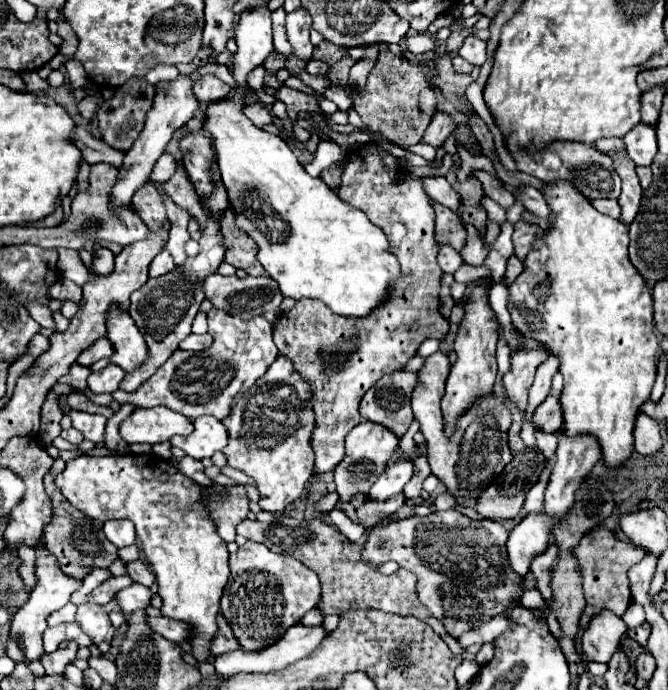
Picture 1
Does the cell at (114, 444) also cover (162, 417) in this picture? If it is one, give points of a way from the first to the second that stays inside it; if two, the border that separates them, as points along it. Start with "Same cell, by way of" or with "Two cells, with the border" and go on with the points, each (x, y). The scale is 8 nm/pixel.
Two cells, with the border (128, 444), (121, 437), (120, 426), (124, 420), (127, 420), (127, 417), (131, 415), (131, 413), (133, 413), (133, 411), (136, 408)

